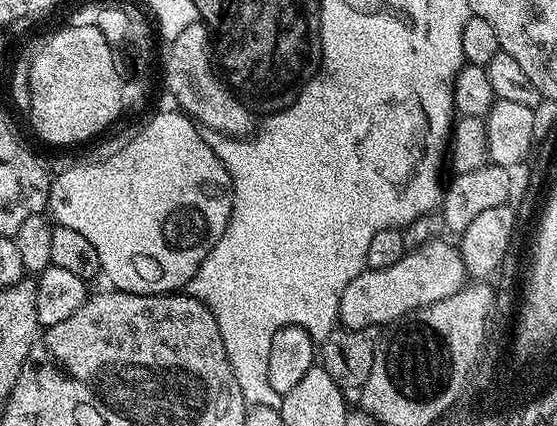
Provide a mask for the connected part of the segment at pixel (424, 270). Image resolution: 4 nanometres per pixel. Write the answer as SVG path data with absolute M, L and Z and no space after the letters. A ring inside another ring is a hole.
M448 240L422 244L422 248L410 250L391 268L370 270L365 268L346 288L340 297L340 326L351 330L358 328L387 328L399 318L405 318L418 308L426 308L446 296L454 296L466 284L462 256Z

